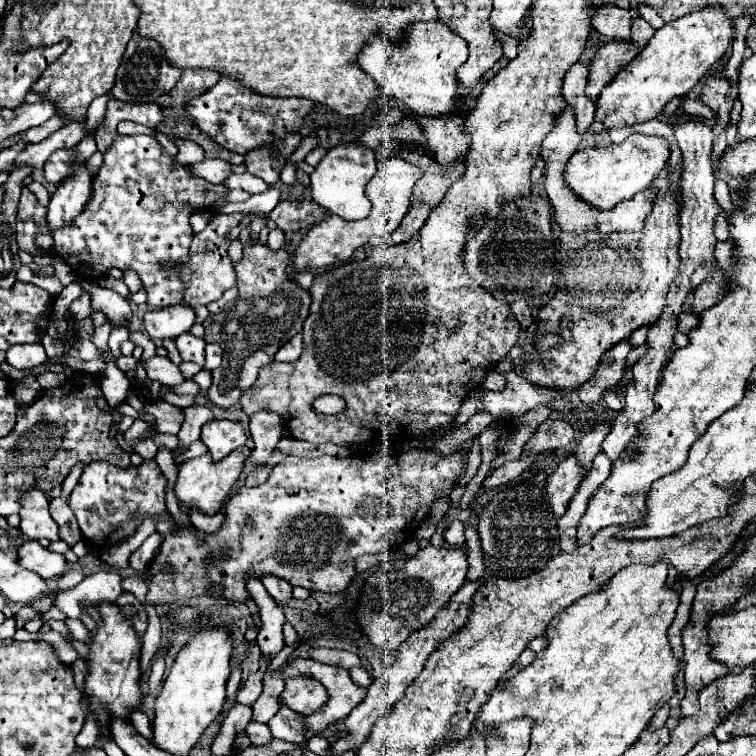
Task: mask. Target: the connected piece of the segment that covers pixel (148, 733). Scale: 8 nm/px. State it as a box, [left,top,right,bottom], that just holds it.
[131,711,153,740]

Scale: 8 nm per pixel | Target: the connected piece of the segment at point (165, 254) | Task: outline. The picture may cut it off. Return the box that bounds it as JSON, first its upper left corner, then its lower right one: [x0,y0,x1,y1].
[17,135,227,309]

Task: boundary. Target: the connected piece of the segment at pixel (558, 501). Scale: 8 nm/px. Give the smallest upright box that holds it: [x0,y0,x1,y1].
[545,455,583,517]

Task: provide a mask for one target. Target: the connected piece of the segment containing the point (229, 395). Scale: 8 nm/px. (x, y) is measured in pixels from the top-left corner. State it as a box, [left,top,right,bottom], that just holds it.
[203,241,311,407]

